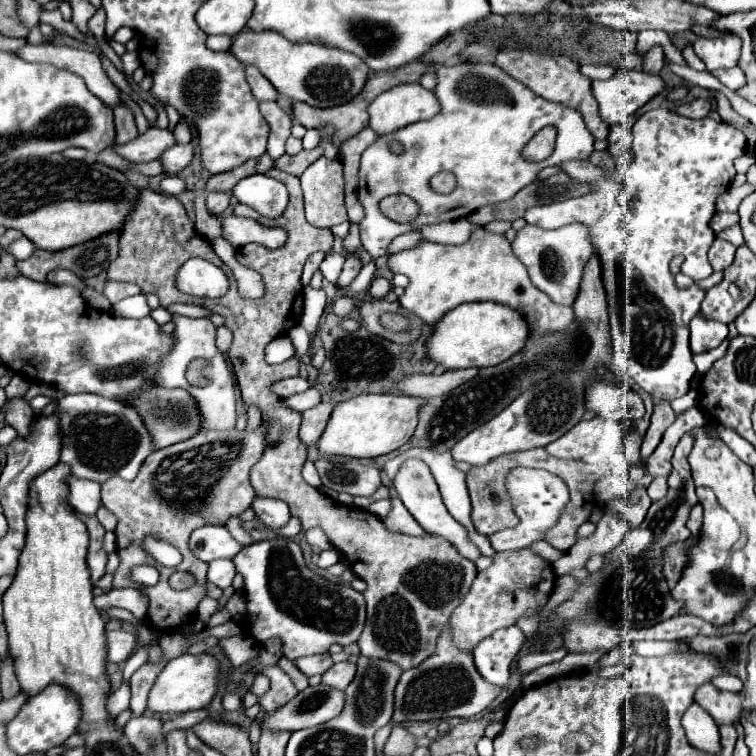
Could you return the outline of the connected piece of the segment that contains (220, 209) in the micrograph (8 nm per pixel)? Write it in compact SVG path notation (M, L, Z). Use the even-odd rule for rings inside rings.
M208 193L206 197L206 209L210 215L220 217L224 213L224 209L230 205L230 193Z

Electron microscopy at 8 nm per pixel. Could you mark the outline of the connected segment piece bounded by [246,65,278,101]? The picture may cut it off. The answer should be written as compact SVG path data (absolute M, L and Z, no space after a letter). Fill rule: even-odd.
M252 65L246 67L246 81L248 81L248 85L250 85L250 89L252 89L252 93L254 93L254 97L256 97L258 101L276 101L278 91L274 89L272 83L266 81L264 75L260 75L258 69L254 69Z

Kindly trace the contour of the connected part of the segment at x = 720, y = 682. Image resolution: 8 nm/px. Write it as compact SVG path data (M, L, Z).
M721 675L716 676L711 680L711 683L721 689L721 690L728 690L728 691L740 691L743 687L742 681L738 679L738 677L734 677L731 675Z

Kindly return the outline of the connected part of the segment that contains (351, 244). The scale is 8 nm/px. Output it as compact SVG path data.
M356 223L350 225L350 231L348 231L348 235L344 237L344 249L346 249L346 251L356 251L356 249L360 249L360 235L358 235L358 225L356 225Z

